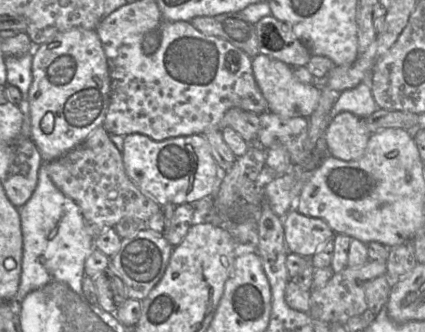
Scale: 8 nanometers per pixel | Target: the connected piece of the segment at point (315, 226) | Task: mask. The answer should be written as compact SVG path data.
M290 210L283 218L284 237L290 253L312 257L335 232L321 218Z

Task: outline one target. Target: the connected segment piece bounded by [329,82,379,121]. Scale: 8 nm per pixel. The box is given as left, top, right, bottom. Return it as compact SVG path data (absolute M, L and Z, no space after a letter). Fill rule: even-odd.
M360 83L355 88L342 91L330 114L331 121L342 112L350 112L359 118L366 118L379 109L375 103L371 85Z

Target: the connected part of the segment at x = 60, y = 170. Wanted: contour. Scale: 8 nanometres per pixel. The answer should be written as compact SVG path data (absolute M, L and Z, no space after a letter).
M104 126L96 128L84 142L73 150L56 160L48 162L47 172L54 185L79 206L86 230L93 238L96 238L105 230L115 227L124 217L134 218L145 227L149 218L160 208L160 204L141 192L129 178L124 167L122 152L111 141Z

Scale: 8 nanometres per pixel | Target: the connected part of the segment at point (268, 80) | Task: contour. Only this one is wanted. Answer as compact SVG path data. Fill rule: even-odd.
M258 54L252 59L255 81L267 101L269 112L283 118L308 118L314 112L320 97L320 90L311 84L300 82L293 74L293 68L272 57Z

